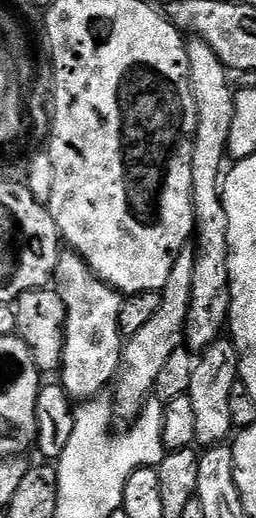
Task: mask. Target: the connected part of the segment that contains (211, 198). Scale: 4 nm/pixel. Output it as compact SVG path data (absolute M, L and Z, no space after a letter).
M194 37L187 39L187 60L191 96L197 109L195 140L191 154L193 173L193 209L195 210L195 233L193 250L195 268L191 285L191 304L185 326L185 343L192 352L202 353L210 343L220 338L229 319L231 297L227 289L227 218L221 194L221 176L227 159L229 124L233 121L235 91L231 87L232 76L223 62L205 45L205 41Z

